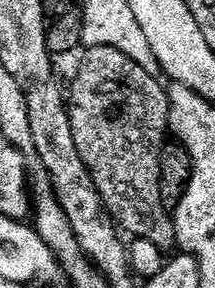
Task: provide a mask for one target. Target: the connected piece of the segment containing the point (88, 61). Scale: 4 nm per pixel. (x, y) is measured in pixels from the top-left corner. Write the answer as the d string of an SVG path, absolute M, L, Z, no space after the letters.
M107 45L90 48L85 54L77 68L73 89L68 89L67 92L71 130L75 146L79 150L79 158L83 158L99 190L106 212L124 231L126 228L127 231L134 232L134 237L155 242L155 246L162 250L176 249L178 242L173 216L170 209L166 208L159 190L161 147L167 143L167 133L170 131L169 93L166 85L161 85L158 77L147 74L127 54Z

